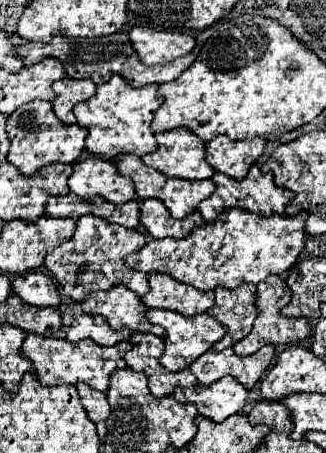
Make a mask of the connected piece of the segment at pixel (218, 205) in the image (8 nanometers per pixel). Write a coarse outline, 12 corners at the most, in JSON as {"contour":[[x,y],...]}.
{"contour":[[253,166],[243,180],[215,172],[217,190],[199,204],[205,222],[231,208],[285,212],[295,198]]}

